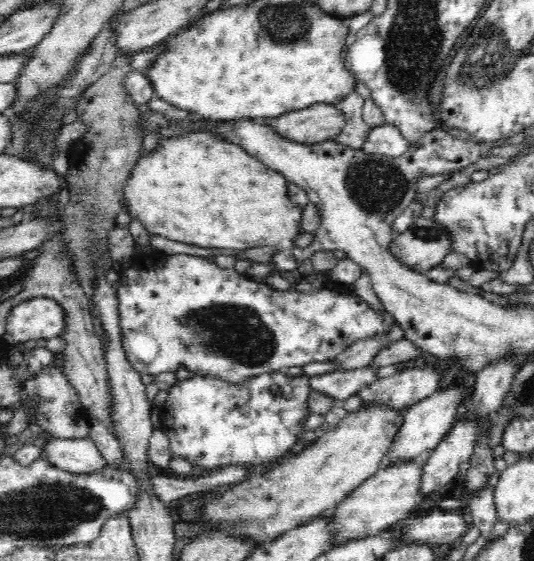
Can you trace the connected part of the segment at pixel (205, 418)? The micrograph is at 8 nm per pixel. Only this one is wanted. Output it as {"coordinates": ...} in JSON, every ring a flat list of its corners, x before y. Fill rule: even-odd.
{"coordinates":[[283,370,253,375,238,383,213,374,197,374,177,381,161,405,165,410,165,432,169,436,170,450,175,456,188,460,192,466,205,470,247,463,255,471,281,460,297,442,297,435,309,416,307,399,310,391,309,375,287,376]]}

